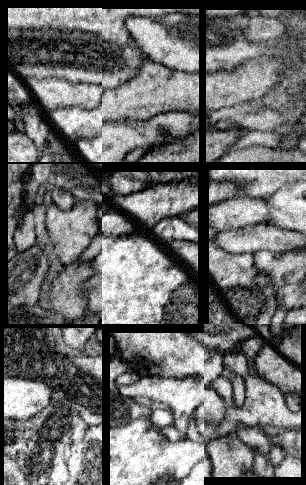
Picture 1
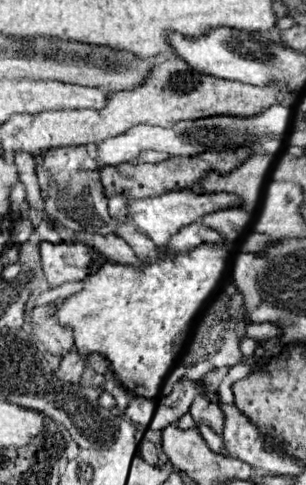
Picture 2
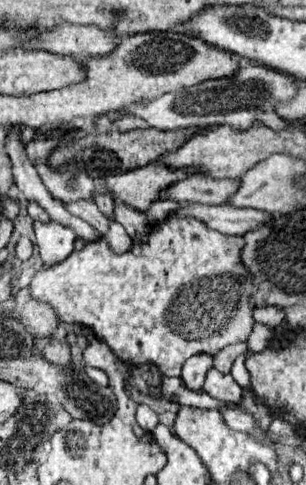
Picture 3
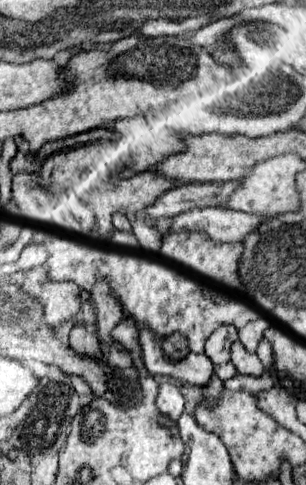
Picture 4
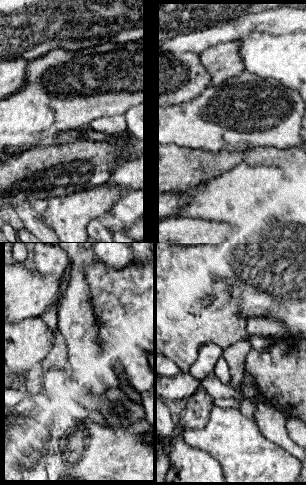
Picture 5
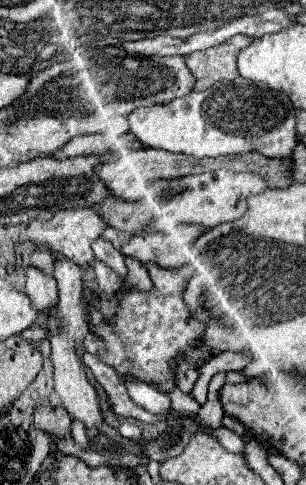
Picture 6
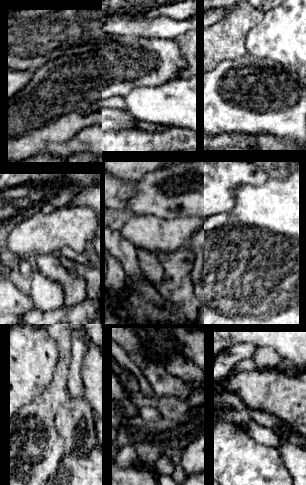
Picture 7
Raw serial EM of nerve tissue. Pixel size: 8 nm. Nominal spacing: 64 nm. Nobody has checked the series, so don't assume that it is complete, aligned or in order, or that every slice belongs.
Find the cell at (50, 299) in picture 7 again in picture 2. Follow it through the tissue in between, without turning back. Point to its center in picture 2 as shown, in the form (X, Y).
(66, 263)

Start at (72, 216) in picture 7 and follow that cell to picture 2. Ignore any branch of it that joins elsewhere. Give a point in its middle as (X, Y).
(159, 217)

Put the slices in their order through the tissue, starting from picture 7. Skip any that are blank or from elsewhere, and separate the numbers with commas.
7, 6, 5, 4, 3, 2, 1

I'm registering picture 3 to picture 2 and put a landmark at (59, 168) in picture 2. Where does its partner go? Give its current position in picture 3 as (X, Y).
(49, 142)

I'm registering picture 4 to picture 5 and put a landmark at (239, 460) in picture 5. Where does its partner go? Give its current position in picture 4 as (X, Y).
(250, 447)

